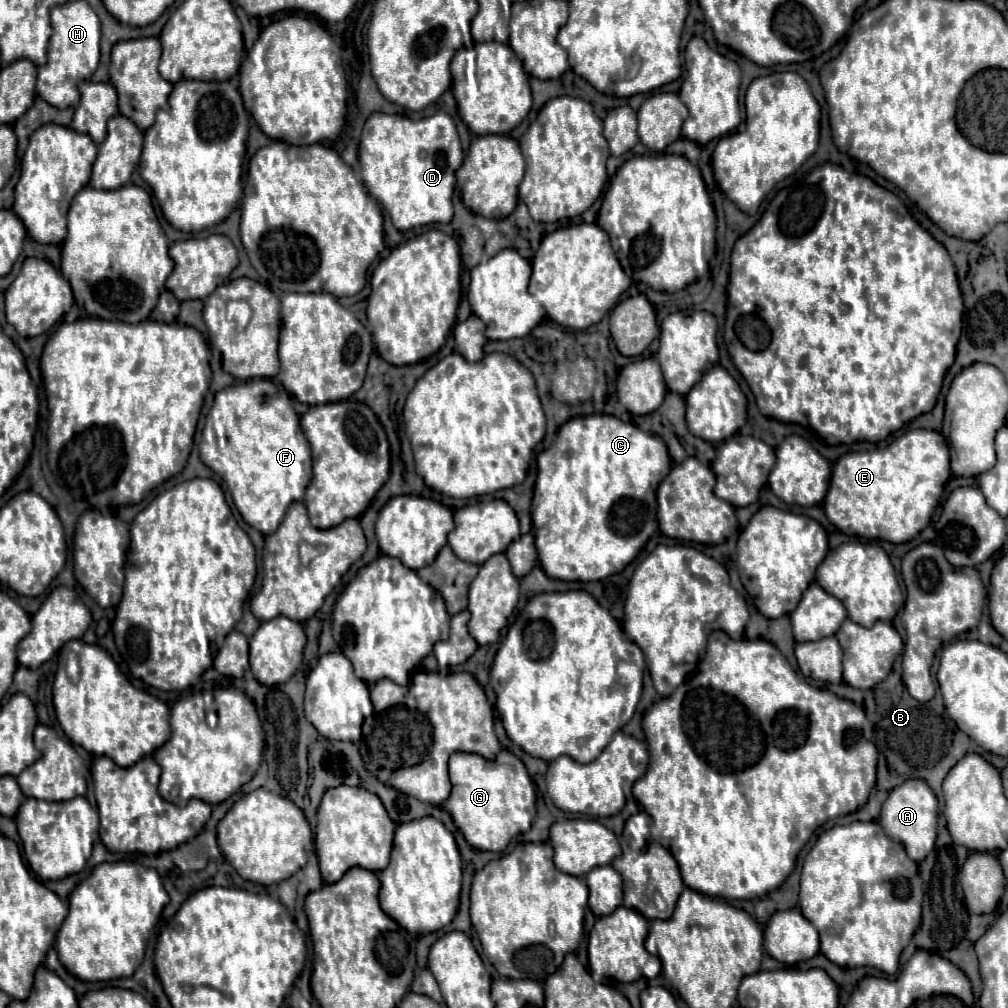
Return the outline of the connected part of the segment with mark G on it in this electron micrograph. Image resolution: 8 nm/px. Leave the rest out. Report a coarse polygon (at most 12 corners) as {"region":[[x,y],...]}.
{"region":[[450,755],[442,805],[474,849],[504,851],[530,829],[524,763]]}

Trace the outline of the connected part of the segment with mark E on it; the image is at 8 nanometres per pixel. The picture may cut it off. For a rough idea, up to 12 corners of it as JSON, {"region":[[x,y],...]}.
{"region":[[944,435],[842,455],[824,513],[906,543],[948,479]]}

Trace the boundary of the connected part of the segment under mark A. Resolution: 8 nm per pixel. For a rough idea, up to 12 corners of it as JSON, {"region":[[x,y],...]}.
{"region":[[924,779],[890,791],[878,821],[920,863],[934,849],[938,801]]}

